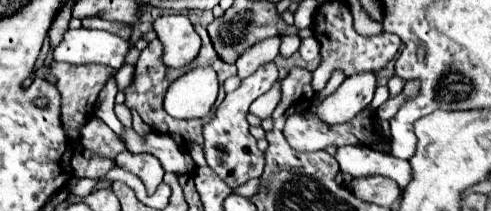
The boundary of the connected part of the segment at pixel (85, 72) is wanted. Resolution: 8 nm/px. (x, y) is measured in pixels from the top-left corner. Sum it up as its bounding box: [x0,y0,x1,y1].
[36,61,118,143]

